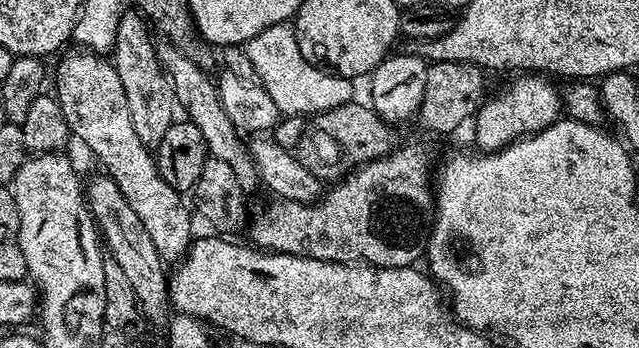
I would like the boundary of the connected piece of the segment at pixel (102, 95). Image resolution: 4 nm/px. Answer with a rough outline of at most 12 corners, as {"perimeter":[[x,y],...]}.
{"perimeter":[[56,66],[71,137],[101,162],[161,259],[187,255],[189,207],[130,124],[116,67]]}

